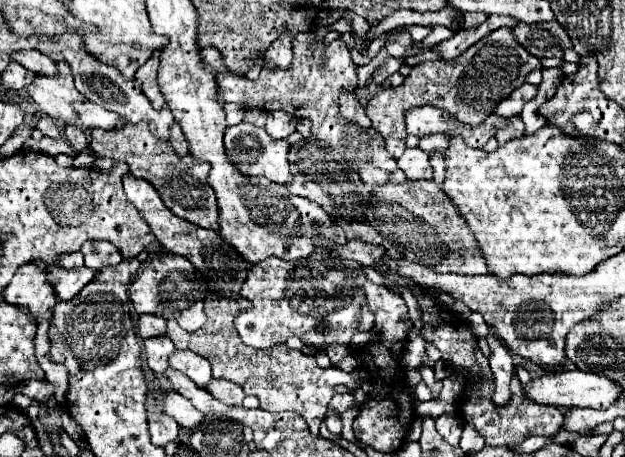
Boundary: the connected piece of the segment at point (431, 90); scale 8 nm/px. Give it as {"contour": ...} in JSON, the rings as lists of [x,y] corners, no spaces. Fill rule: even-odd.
{"contour":[[[510,28],[494,30],[492,34],[478,40],[464,54],[448,62],[422,62],[412,66],[410,76],[398,88],[382,88],[374,94],[374,98],[366,106],[366,114],[372,120],[372,128],[378,130],[386,140],[386,150],[400,158],[406,145],[406,128],[404,128],[404,112],[414,106],[436,106],[452,114],[464,124],[478,126],[486,120],[496,104],[506,98],[514,88],[524,84],[528,72],[540,68],[540,60],[526,52],[524,46],[518,44]]]}

